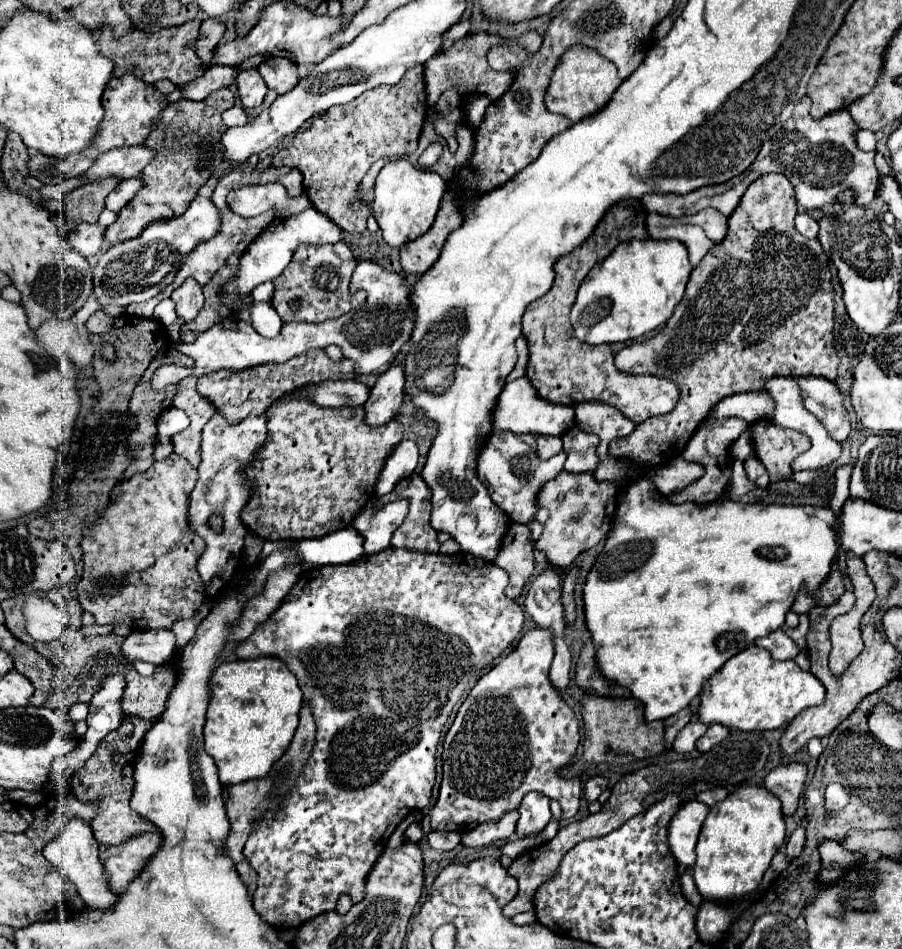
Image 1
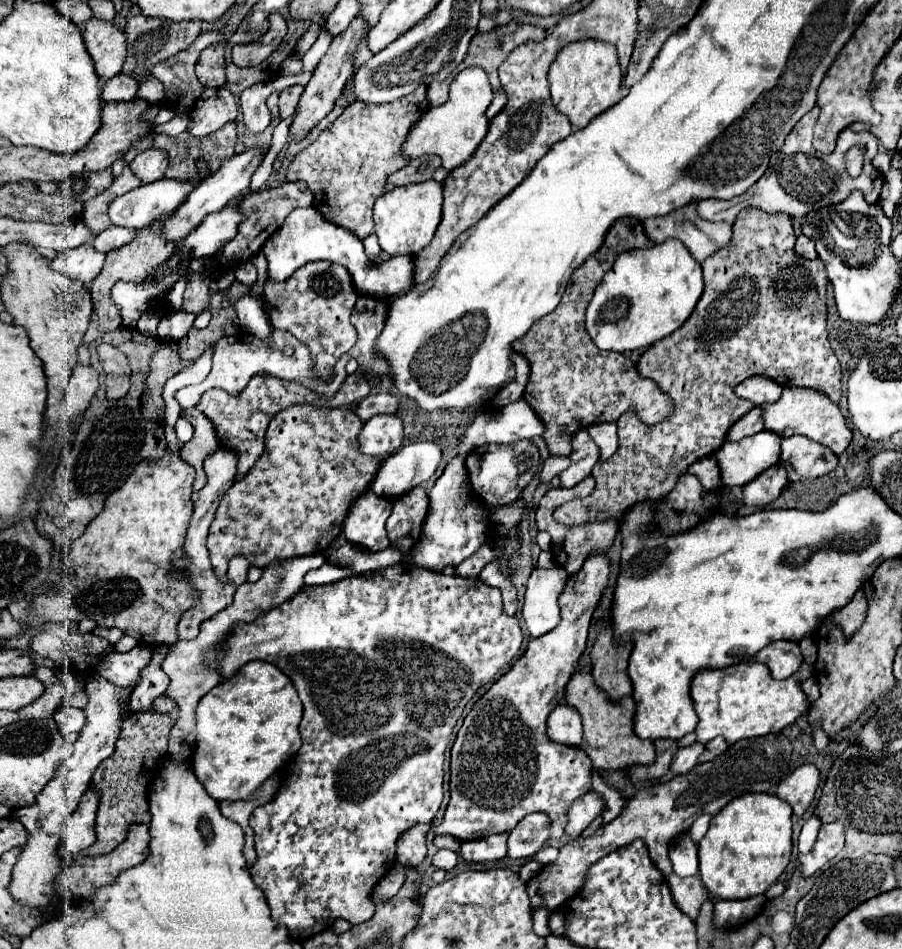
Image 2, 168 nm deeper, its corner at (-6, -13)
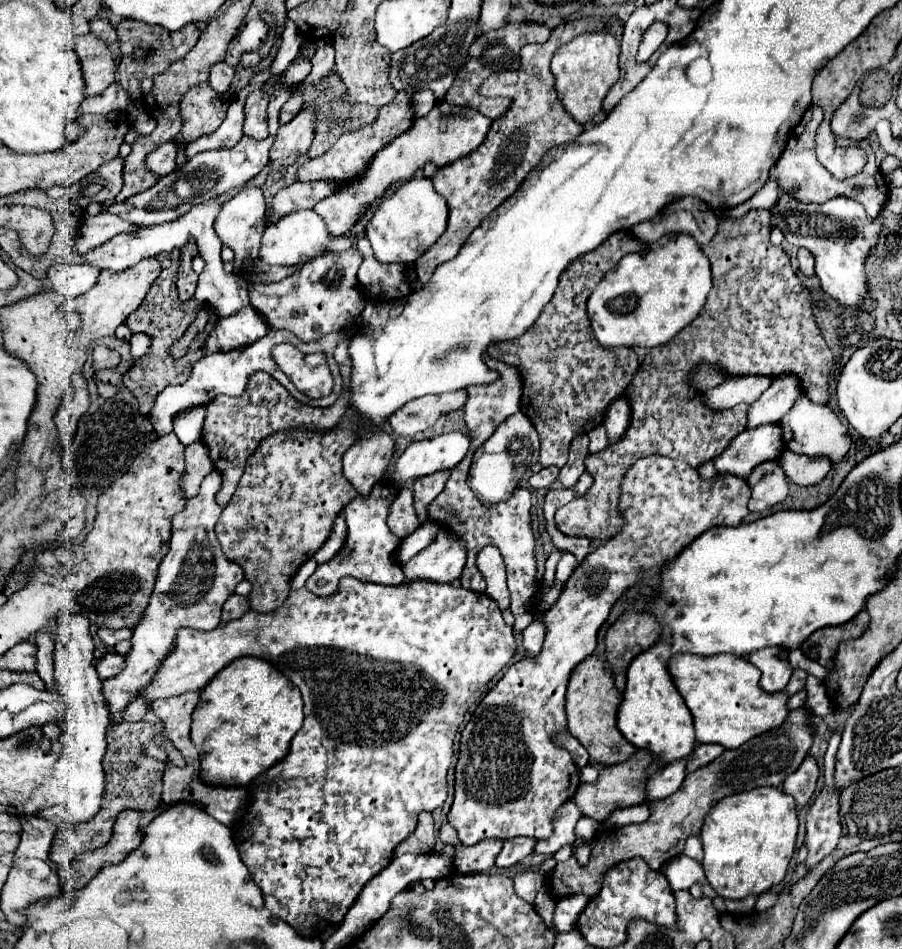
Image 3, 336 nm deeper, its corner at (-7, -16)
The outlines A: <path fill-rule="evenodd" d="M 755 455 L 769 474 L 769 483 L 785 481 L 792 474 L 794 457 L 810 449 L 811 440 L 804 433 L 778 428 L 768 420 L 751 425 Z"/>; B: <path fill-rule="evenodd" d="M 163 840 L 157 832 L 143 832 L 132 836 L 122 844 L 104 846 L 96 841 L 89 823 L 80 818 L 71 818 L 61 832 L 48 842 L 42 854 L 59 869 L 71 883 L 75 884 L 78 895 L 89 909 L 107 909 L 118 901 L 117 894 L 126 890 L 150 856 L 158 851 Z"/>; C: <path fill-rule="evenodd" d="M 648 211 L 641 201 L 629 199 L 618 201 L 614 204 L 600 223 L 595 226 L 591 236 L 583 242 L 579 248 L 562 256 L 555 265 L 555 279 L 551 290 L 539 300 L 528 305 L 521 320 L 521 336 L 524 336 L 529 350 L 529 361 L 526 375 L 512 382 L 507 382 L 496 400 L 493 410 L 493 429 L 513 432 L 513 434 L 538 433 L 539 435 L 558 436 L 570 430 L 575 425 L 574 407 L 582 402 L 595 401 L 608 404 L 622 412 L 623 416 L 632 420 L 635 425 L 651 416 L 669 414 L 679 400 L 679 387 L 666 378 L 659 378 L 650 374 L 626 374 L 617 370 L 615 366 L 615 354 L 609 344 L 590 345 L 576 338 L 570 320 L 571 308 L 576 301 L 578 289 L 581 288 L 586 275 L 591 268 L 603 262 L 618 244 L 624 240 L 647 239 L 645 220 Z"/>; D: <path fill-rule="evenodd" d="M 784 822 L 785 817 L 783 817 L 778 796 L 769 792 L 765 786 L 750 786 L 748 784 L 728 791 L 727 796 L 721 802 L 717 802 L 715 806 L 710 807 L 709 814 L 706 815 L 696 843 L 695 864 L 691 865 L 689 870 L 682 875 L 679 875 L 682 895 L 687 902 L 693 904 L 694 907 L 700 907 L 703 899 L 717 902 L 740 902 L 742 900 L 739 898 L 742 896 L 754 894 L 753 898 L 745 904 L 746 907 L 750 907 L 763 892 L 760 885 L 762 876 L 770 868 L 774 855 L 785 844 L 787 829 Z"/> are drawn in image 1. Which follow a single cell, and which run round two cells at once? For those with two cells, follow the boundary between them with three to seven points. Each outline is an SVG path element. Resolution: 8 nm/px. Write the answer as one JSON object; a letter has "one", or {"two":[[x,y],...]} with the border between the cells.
{"A":"one","B":{"two":[[100,846],[98,848],[98,858],[106,875],[107,886],[116,894]]},"C":{"two":[[525,376],[534,390],[548,402],[573,407]]},"D":{"two":[[690,868],[690,875],[703,898]]}}

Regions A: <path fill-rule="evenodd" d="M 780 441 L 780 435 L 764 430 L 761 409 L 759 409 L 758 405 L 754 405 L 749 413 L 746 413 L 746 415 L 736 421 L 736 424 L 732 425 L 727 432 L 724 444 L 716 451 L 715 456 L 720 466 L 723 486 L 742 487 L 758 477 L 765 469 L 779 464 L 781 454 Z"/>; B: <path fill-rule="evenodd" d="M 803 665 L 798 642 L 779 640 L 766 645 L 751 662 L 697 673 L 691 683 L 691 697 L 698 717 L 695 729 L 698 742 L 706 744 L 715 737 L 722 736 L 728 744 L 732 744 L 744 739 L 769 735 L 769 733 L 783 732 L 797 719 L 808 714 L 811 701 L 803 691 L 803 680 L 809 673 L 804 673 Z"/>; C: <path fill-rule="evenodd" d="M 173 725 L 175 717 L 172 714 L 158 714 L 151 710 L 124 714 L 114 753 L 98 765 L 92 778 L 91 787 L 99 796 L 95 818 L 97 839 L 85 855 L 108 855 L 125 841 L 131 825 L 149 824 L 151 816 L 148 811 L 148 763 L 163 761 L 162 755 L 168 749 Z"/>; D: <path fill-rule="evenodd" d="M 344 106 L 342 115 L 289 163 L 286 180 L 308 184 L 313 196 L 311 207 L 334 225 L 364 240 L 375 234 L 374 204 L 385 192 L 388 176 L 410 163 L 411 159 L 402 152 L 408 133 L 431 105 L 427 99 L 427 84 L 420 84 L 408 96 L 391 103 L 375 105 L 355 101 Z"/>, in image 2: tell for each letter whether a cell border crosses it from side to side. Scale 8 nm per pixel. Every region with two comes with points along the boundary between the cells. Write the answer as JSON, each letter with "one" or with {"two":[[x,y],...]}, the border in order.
{"A":{"two":[[763,430],[740,440],[725,442]]},"B":{"two":[[755,660],[762,662],[777,679],[785,678],[802,668]]},"C":"one","D":"one"}

